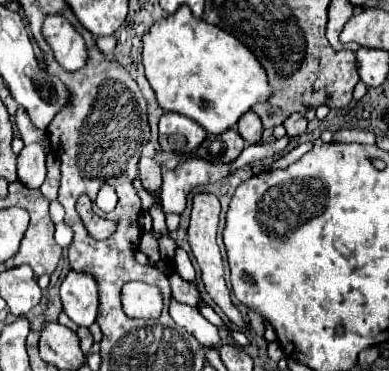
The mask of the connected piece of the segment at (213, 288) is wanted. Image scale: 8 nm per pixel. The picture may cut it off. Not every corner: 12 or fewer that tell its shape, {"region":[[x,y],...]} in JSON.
{"region":[[196,194],[188,242],[212,300],[246,328],[232,304],[216,230],[220,202]]}

